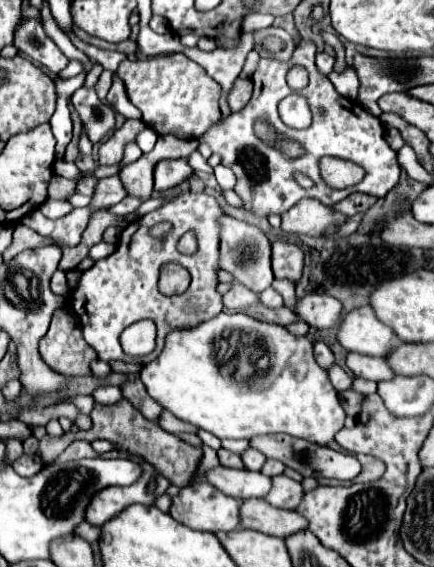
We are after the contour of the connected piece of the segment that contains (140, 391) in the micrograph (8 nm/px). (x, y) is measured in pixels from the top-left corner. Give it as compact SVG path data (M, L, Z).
M127 380L121 384L121 394L149 420L157 420L159 414L163 412L161 406L157 406L157 402L153 402L147 396L147 390L143 386L141 380Z

